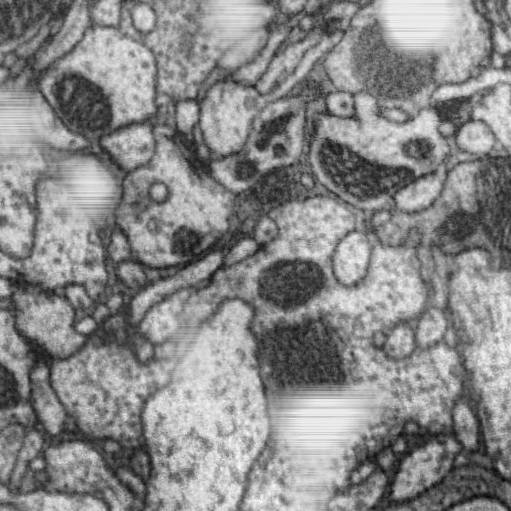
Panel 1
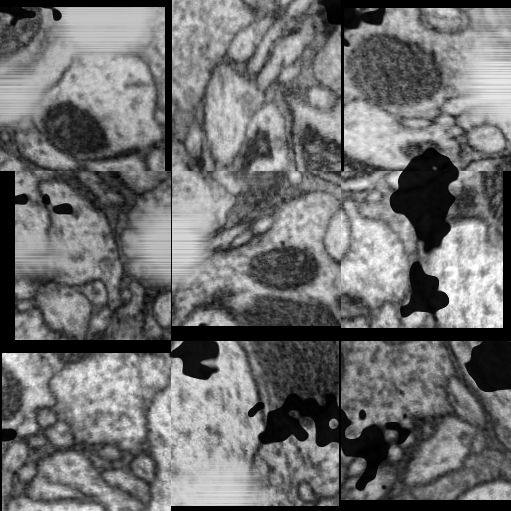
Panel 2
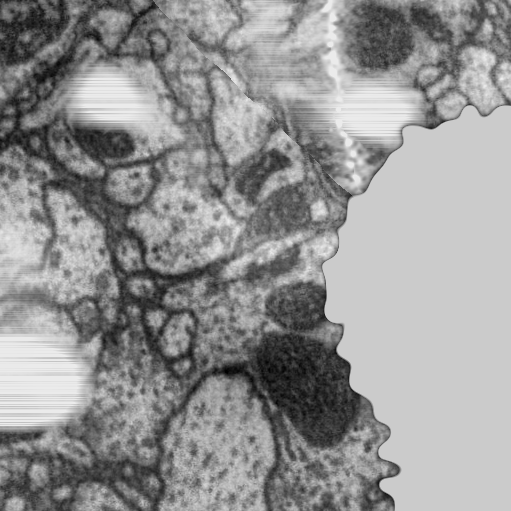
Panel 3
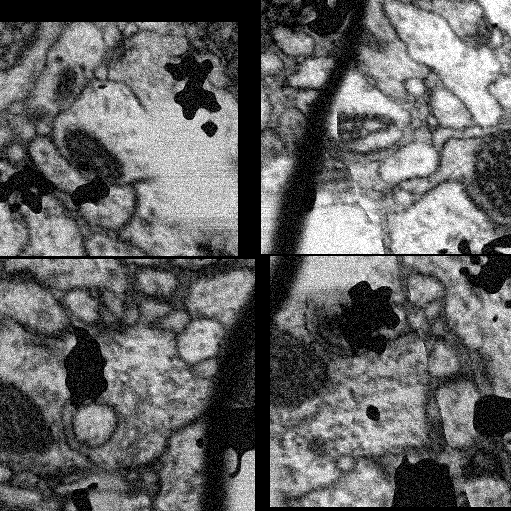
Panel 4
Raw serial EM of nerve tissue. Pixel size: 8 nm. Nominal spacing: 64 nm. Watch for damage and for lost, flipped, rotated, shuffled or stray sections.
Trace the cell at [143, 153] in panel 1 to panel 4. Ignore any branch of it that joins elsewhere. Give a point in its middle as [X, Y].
[111, 208]

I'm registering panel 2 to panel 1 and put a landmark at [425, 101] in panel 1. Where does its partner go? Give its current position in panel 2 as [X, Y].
[435, 110]

